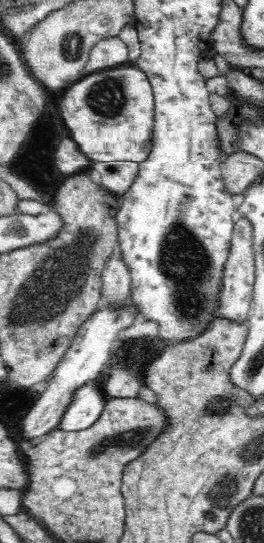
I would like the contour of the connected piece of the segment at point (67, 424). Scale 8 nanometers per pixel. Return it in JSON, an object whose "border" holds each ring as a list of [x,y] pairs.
{"border":[[[94,383],[77,387],[74,394],[57,426],[59,429],[76,431],[89,428],[103,412],[106,400]]]}

